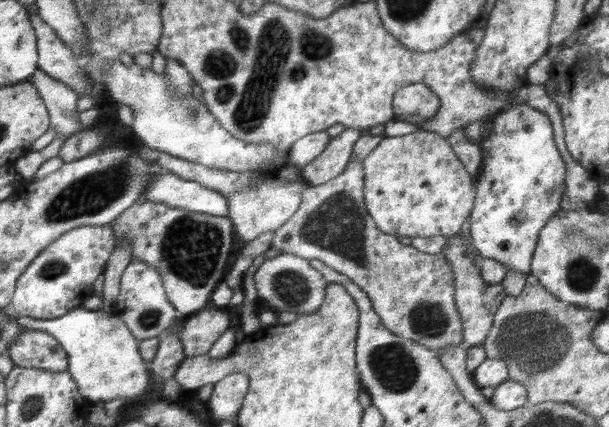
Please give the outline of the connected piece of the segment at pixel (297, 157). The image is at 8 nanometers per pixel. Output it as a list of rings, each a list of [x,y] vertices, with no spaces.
[[[326,130],[301,137],[288,149],[289,154],[286,155],[286,164],[296,165],[302,169],[325,151],[330,140],[332,138],[328,136]]]

